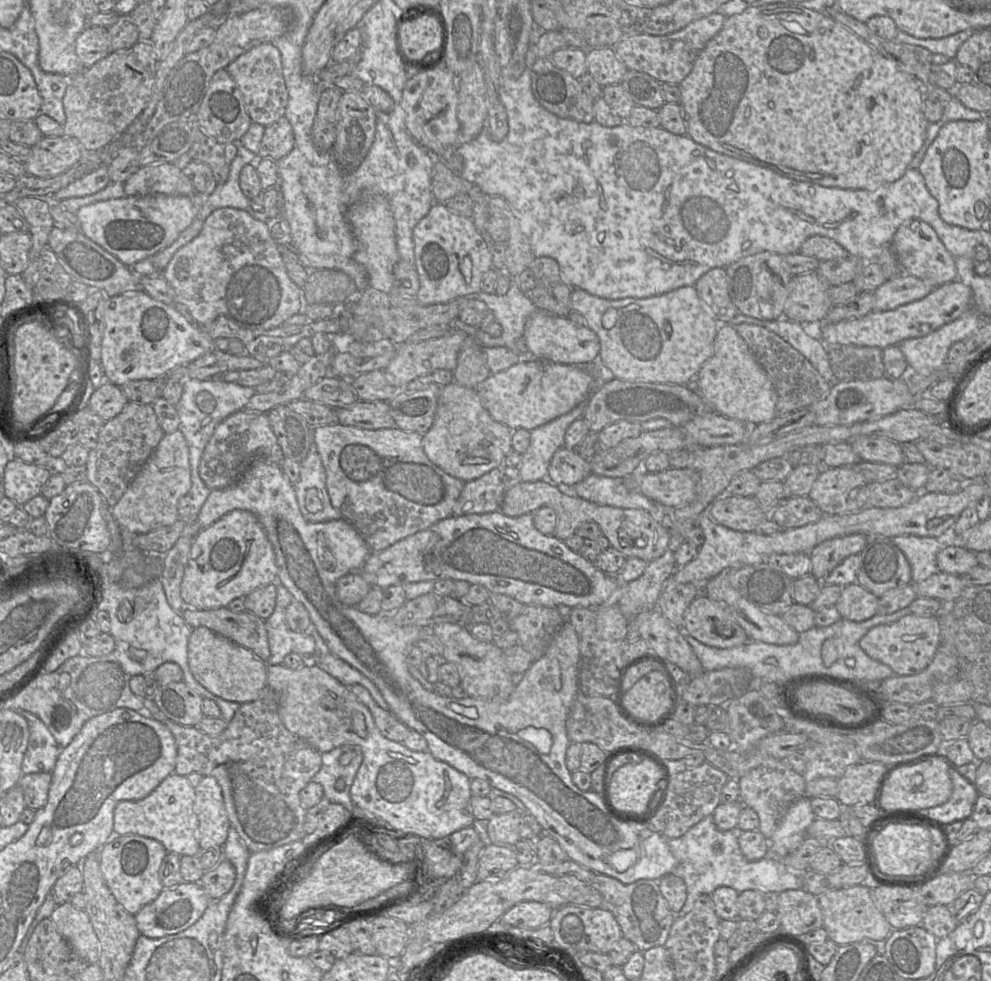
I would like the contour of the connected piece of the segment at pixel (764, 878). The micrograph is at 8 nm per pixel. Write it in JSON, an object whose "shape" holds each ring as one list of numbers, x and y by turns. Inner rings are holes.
{"shape":[[712,815,699,821,681,837,668,839,668,846,677,860,671,874,681,878,686,885,686,901,679,913,675,914,679,917,685,916,692,909,699,896,711,895,722,886,733,888,738,893,756,890,762,894,802,889,801,872,787,868,779,858,770,854,757,861,747,860,739,847,738,831,718,830]]}

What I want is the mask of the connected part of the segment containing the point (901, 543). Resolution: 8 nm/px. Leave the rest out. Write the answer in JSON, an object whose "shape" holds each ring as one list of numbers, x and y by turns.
{"shape":[[901,535,892,540,910,564,911,583,924,581,929,576,940,572,937,565,937,554,943,548,937,538]]}

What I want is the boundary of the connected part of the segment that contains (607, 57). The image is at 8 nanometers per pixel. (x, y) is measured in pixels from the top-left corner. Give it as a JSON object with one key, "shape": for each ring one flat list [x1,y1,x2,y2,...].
{"shape":[[613,47,589,48,586,54,587,72,602,86,620,84,628,68,618,58]]}

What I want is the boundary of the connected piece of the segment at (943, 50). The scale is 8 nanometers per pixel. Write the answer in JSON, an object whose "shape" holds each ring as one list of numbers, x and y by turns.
{"shape":[[897,28,895,41,899,43,922,46,933,53,933,64,944,64,954,59,960,46,973,35,975,29,966,29,956,34,938,38,921,39,913,37]]}

